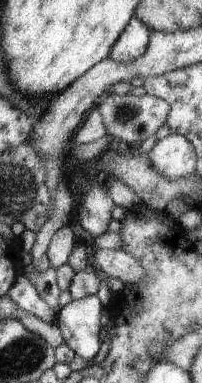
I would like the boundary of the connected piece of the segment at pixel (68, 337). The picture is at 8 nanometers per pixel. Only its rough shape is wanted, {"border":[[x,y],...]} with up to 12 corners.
{"border":[[98,295],[73,300],[54,324],[65,345],[98,360],[108,334]]}

